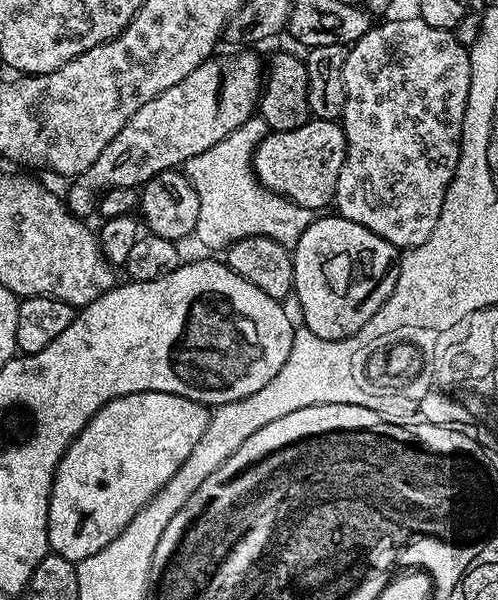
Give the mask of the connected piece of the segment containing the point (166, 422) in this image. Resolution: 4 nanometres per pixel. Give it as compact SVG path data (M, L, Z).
M150 391L135 393L106 403L88 421L88 426L70 443L62 455L52 480L52 494L48 504L48 548L62 559L78 563L98 555L106 543L119 533L150 503L150 499L186 463L186 455L194 451L202 431L206 431L209 406L186 399L182 395L170 395Z

